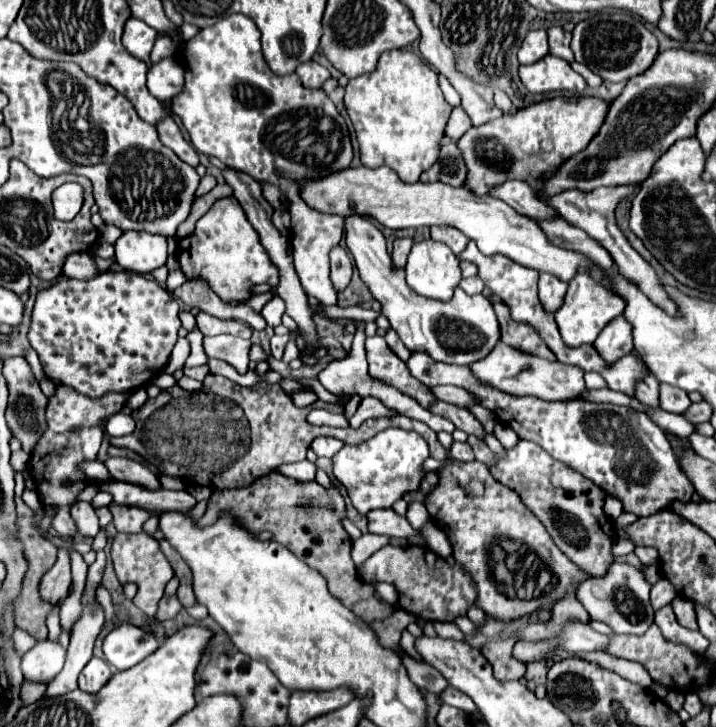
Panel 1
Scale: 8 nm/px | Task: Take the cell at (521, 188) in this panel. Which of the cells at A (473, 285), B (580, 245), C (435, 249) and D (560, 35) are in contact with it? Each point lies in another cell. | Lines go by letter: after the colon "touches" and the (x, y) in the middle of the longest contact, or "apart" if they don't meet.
A: apart
B: touches (549, 219)
C: apart
D: apart

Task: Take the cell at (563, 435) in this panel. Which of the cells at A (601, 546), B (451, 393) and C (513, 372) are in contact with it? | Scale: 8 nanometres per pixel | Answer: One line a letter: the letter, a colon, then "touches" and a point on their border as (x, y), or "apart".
A: touches (565, 463)
B: touches (461, 387)
C: touches (515, 395)

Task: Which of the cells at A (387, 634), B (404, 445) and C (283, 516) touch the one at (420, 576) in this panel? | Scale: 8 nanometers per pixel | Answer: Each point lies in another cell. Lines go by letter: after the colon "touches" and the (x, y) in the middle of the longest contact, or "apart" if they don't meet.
A: touches (408, 612)
B: apart
C: touches (361, 578)

